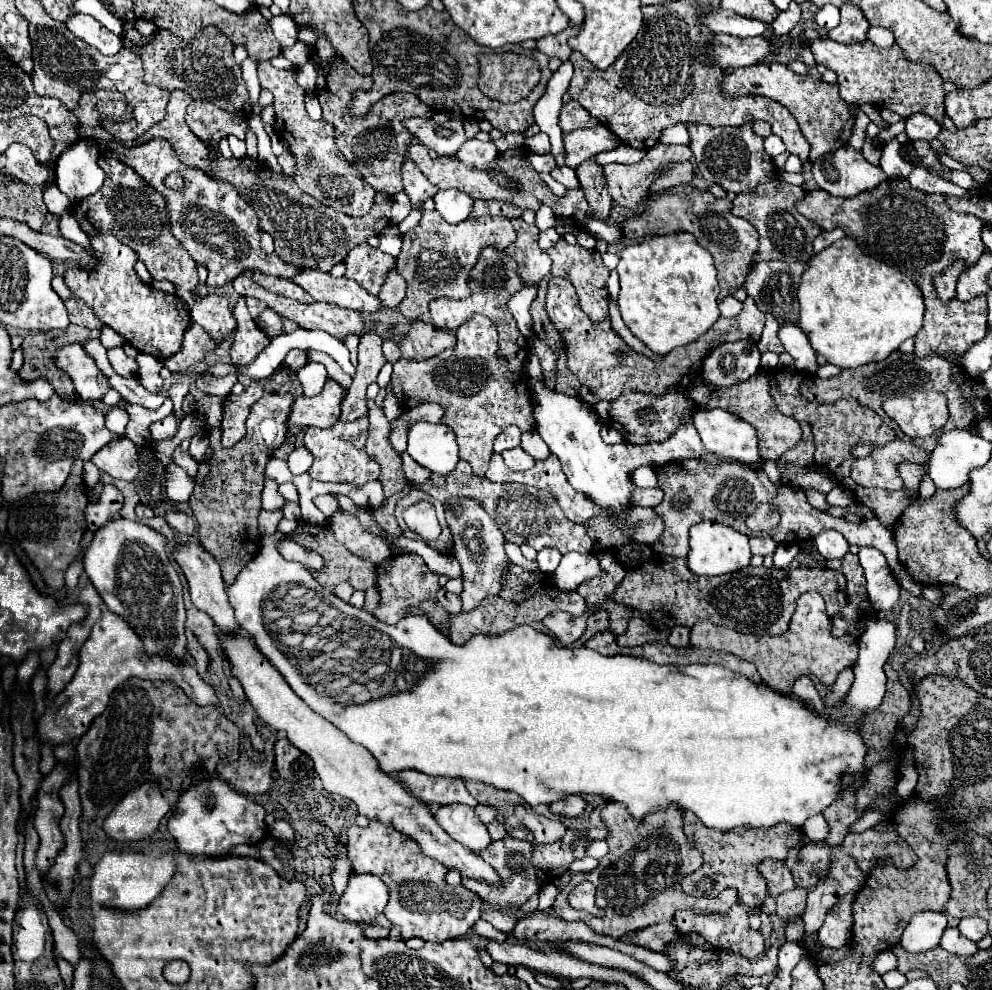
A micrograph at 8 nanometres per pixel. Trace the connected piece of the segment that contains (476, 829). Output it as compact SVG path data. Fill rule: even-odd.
M446 805L434 813L440 827L458 843L472 851L482 851L490 843L486 825L476 817L474 809L468 805Z

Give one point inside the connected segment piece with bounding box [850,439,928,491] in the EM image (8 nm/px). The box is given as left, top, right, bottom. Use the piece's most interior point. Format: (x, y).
(879, 469)

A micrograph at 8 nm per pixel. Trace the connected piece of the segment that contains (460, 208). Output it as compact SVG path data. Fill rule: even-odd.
M454 189L438 191L434 195L436 211L448 223L462 223L462 221L470 219L472 209L474 209L474 201L476 199L472 195L466 195L466 191L454 191Z

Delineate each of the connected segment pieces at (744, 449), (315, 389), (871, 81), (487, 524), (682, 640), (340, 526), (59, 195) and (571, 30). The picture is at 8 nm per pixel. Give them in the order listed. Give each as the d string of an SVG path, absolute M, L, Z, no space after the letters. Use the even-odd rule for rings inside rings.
M698 409L694 425L706 449L740 461L760 459L756 431L750 423L738 419L738 415L722 409Z
M310 361L310 363L306 363L306 367L302 367L298 371L298 379L300 379L302 387L304 387L304 395L314 397L314 395L318 395L322 391L328 375L326 375L326 369L324 369L322 363Z
M800 39L800 45L808 45L816 63L824 65L826 69L832 69L838 75L838 85L840 85L840 97L848 103L874 103L876 107L888 107L892 111L896 111L900 117L910 117L914 113L928 113L930 117L942 121L944 119L944 91L942 91L942 77L934 71L934 67L924 65L924 63L910 63L904 59L902 51L894 45L890 49L882 49L876 47L874 43L866 41L862 43L854 43L854 45L844 45L844 43L836 43L832 39Z
M460 499L454 507L446 507L446 521L454 535L454 557L462 569L462 611L472 611L484 597L496 595L502 589L504 575L508 573L508 555L504 551L506 539L486 511L470 499ZM456 511L462 513L458 519L452 517Z
M674 627L670 637L668 637L668 643L674 645L674 647L688 647L688 643L690 643L690 629L688 627Z
M338 510L330 517L328 527L332 529L334 537L354 555L370 563L384 563L390 557L386 543L372 531L366 531L355 515Z
M50 185L50 187L46 189L46 193L44 193L44 203L46 203L46 207L48 207L48 211L50 211L52 215L56 215L56 211L58 211L58 215L64 215L64 213L70 209L70 199L68 199L56 185Z
M568 27L562 33L546 35L546 37L536 41L536 49L542 51L544 55L548 55L548 57L558 57L560 61L566 61L572 53L572 49L568 47L568 39L578 35L578 31L580 31L578 27Z

